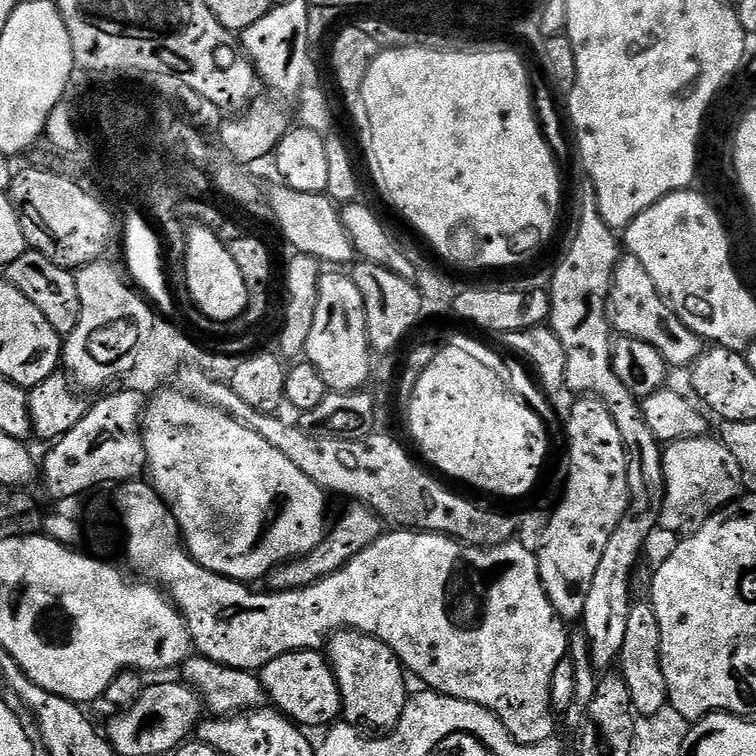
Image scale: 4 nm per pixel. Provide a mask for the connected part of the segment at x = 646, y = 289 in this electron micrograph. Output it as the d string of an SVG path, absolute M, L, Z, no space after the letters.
M631 254L621 255L612 275L608 295L608 319L621 336L641 339L661 354L666 364L676 370L688 370L706 350L705 341L694 330L687 328L674 310L658 294L658 286L650 279L646 266Z

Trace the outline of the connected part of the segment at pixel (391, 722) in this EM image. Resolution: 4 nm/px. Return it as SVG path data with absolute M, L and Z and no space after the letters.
M341 628L326 641L326 655L336 675L343 723L365 734L388 734L396 727L410 695L404 681L406 669L400 659L375 636Z

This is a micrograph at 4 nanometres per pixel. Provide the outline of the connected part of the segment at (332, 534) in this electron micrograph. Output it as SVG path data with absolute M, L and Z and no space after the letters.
M356 502L351 505L352 509L337 522L329 527L324 533L324 541L312 552L296 559L288 561L287 564L277 564L266 577L266 584L273 592L285 592L295 588L305 588L321 580L323 576L329 576L336 572L343 564L348 562L354 554L358 554L366 546L370 546L382 534L381 517L377 516L371 508Z

